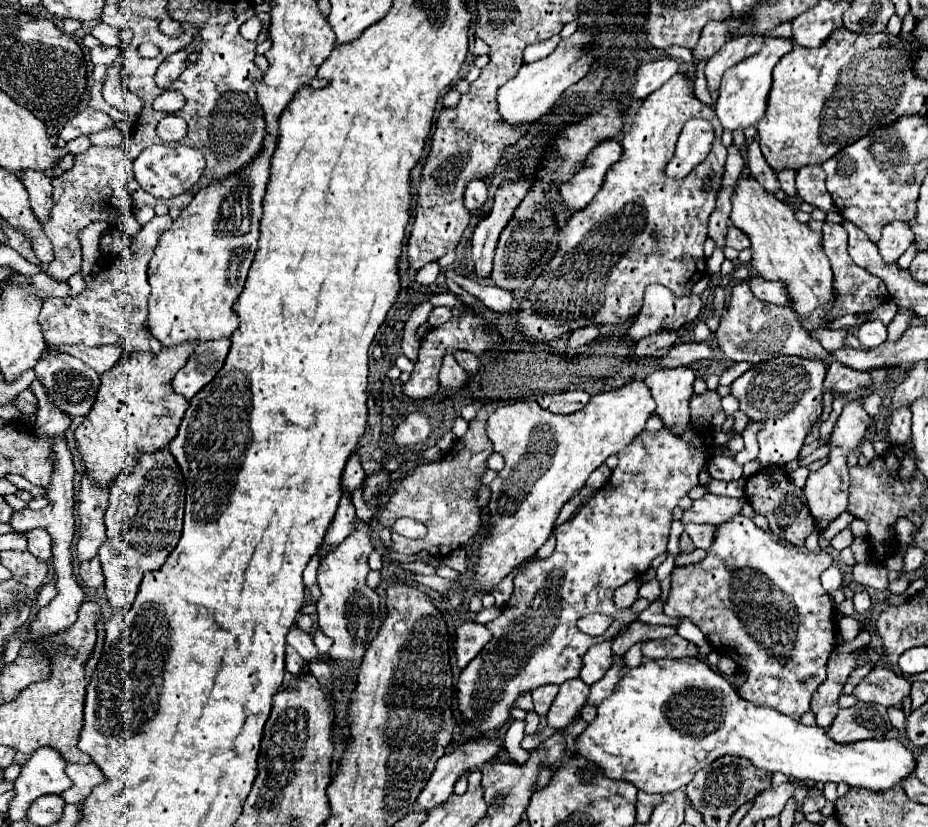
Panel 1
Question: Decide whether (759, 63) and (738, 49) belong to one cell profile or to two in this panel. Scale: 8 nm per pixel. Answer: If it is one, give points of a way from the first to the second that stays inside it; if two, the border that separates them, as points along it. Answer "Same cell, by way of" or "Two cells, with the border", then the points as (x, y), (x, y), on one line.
Two cells, with the border (718, 91), (723, 73), (733, 67), (733, 65), (743, 61), (743, 59), (758, 53), (758, 50), (761, 50), (765, 42), (765, 38)

